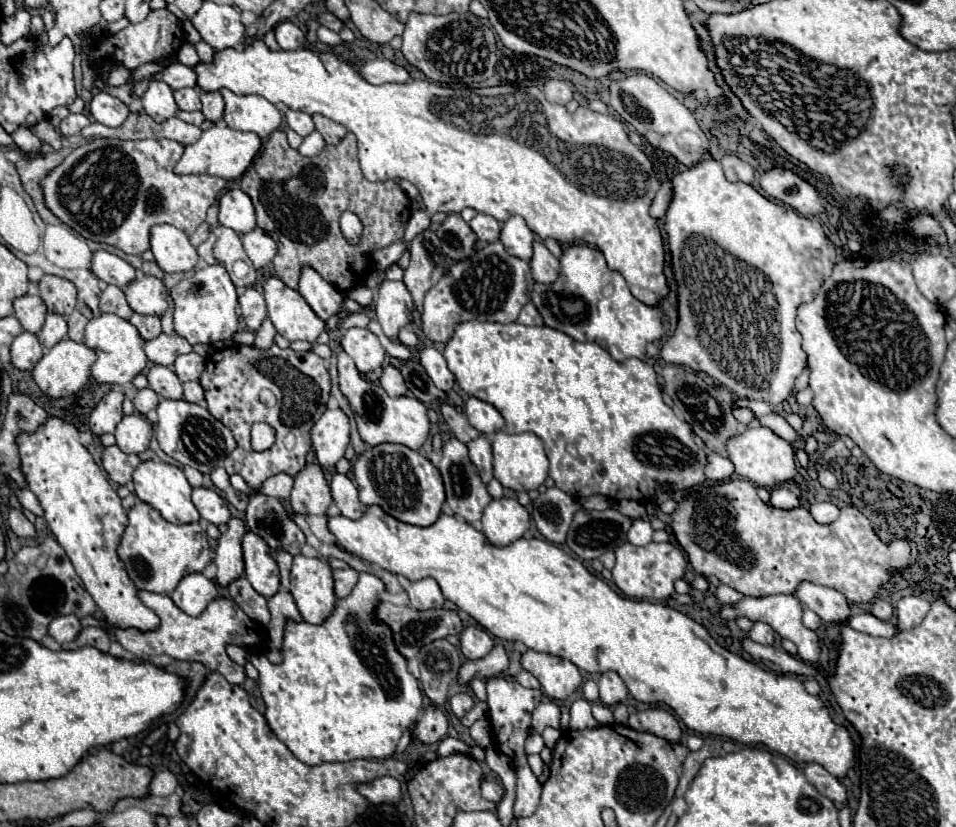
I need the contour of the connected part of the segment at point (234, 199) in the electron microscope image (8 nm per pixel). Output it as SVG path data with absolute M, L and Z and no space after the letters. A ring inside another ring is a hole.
M231 188L219 198L219 222L227 228L233 228L239 234L245 234L255 228L255 208L251 198L239 190Z

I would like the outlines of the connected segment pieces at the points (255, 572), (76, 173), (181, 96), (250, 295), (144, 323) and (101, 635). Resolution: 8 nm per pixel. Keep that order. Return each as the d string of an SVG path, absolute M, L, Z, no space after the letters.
M257 534L243 536L243 562L245 578L265 598L271 598L279 590L279 570L273 554L265 550L265 542Z
M95 138L75 148L39 182L45 206L83 238L105 242L125 254L139 256L149 250L151 226L171 224L183 232L193 232L225 188L225 180L217 176L173 174L173 166L183 154L183 148L183 144L173 140L125 142Z
M183 88L183 90L175 90L173 92L175 102L179 106L179 110L201 110L201 100L195 88Z
M247 288L241 296L239 296L239 304L243 310L243 320L249 326L249 330L259 330L261 322L267 316L267 306L263 300L263 294L257 292L255 288Z
M133 314L129 320L141 334L143 340L151 340L161 334L161 320L157 316L143 316L143 314Z
M87 626L79 632L79 636L75 638L75 644L81 646L97 646L101 652L109 652L109 636L103 628L95 628L95 626Z

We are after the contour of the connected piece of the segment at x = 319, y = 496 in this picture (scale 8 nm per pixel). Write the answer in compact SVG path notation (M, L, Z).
M305 464L305 468L301 472L295 474L295 486L291 492L291 506L297 514L325 514L329 504L333 502L331 498L331 490L325 482L325 474L323 468L319 464Z

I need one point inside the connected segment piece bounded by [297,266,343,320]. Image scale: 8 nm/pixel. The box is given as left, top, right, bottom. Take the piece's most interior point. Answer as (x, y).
(325, 299)

